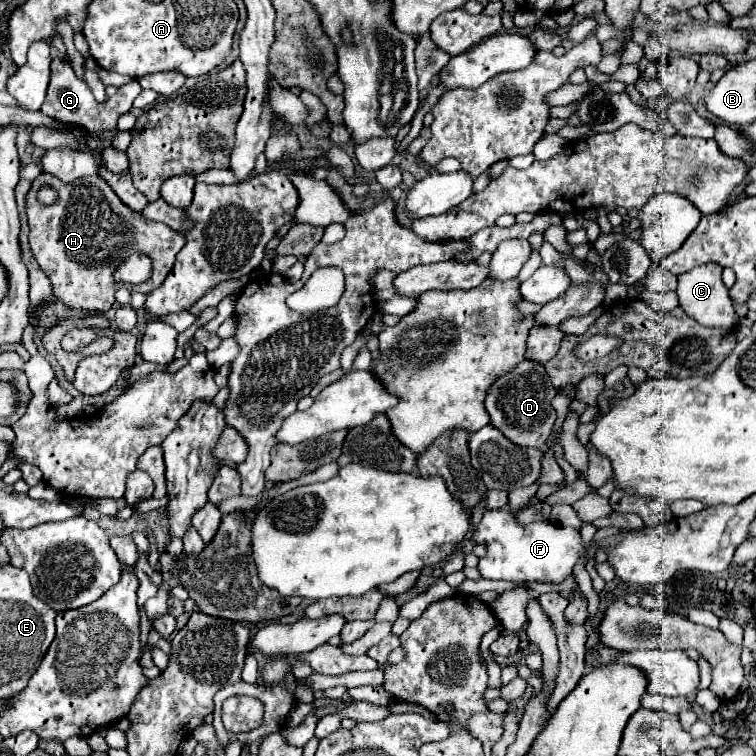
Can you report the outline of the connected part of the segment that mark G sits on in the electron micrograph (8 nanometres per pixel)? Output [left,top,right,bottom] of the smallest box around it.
[42,59,140,133]

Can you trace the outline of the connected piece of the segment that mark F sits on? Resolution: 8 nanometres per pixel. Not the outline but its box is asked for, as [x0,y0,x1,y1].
[472,509,584,585]

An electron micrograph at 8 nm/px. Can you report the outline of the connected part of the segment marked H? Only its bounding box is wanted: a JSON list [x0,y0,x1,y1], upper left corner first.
[26,175,186,313]

